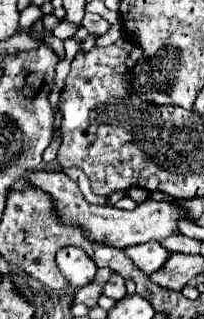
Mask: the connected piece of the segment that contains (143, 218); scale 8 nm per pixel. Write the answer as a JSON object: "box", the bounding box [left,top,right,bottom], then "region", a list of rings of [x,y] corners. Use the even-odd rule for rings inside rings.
{"box":[28,171,188,247],"region":[[[36,171],[28,177],[28,181],[32,187],[50,193],[52,199],[56,201],[56,207],[58,207],[62,221],[66,225],[82,227],[86,237],[92,241],[102,241],[102,243],[110,243],[116,247],[128,247],[128,245],[136,245],[136,243],[152,241],[152,239],[162,241],[162,239],[178,233],[180,219],[188,221],[188,217],[184,217],[184,209],[176,209],[174,201],[146,199],[140,205],[136,205],[136,209],[132,209],[132,211],[124,211],[124,209],[118,209],[112,205],[92,205],[82,197],[78,185],[70,177],[66,177],[64,173]]]}

